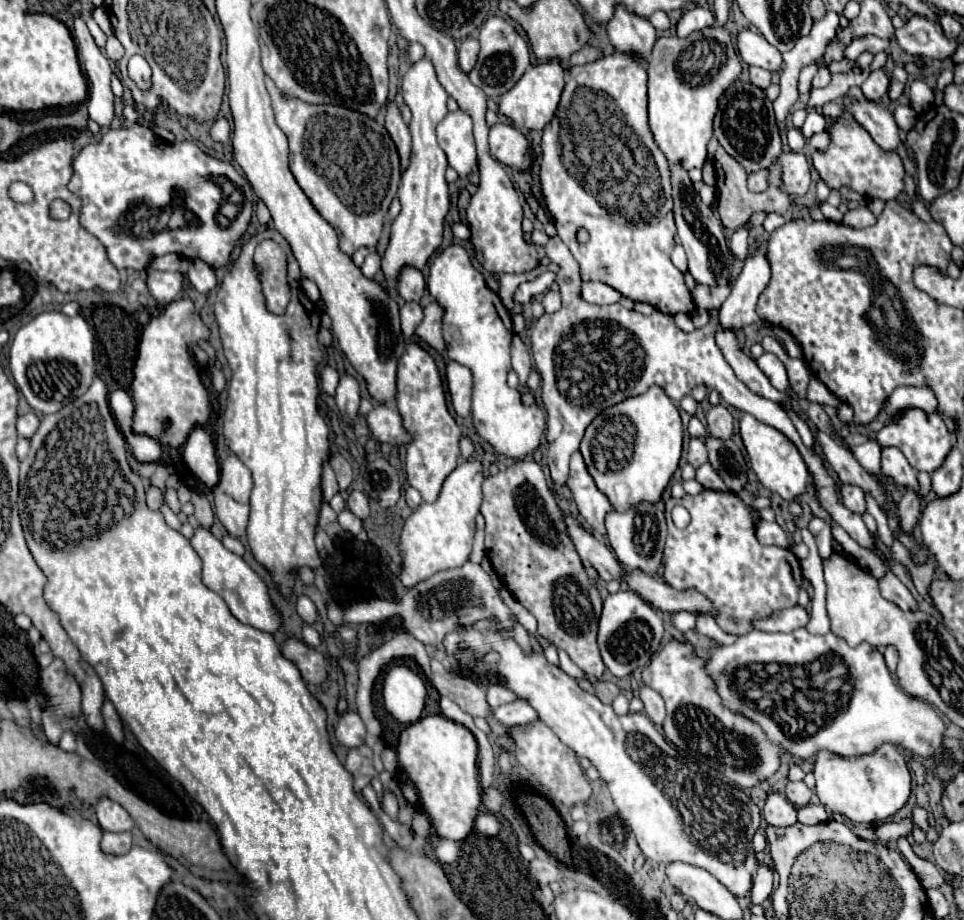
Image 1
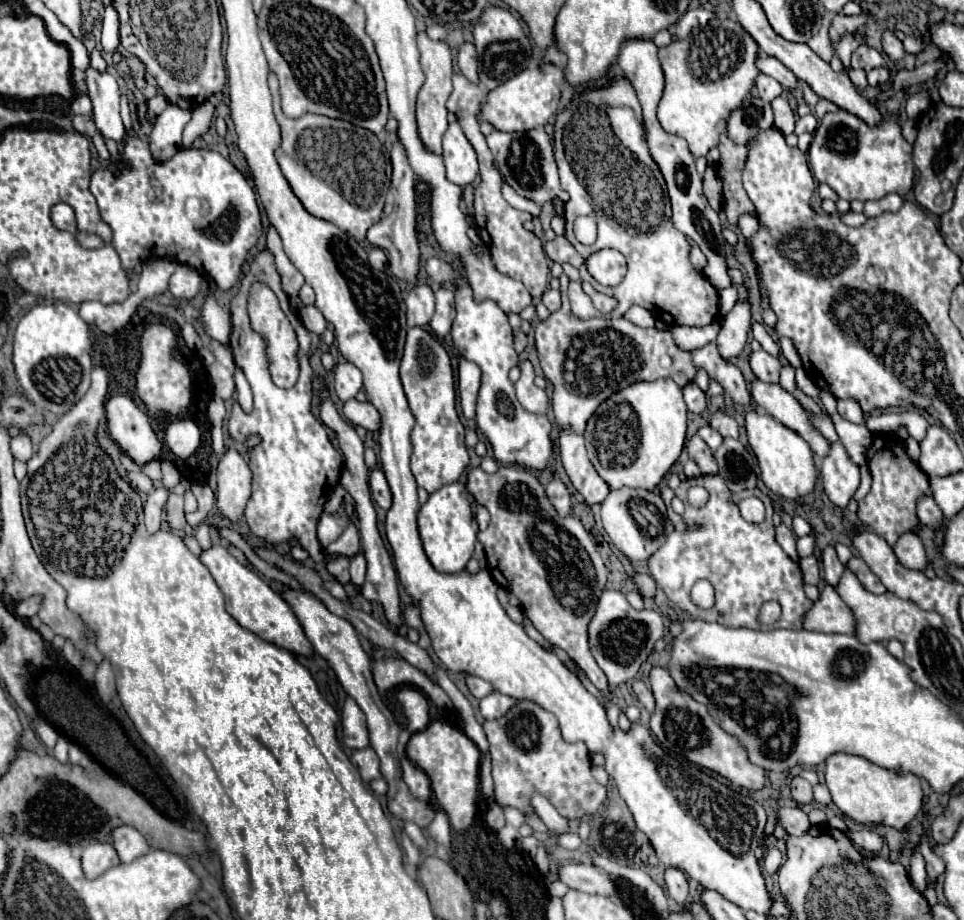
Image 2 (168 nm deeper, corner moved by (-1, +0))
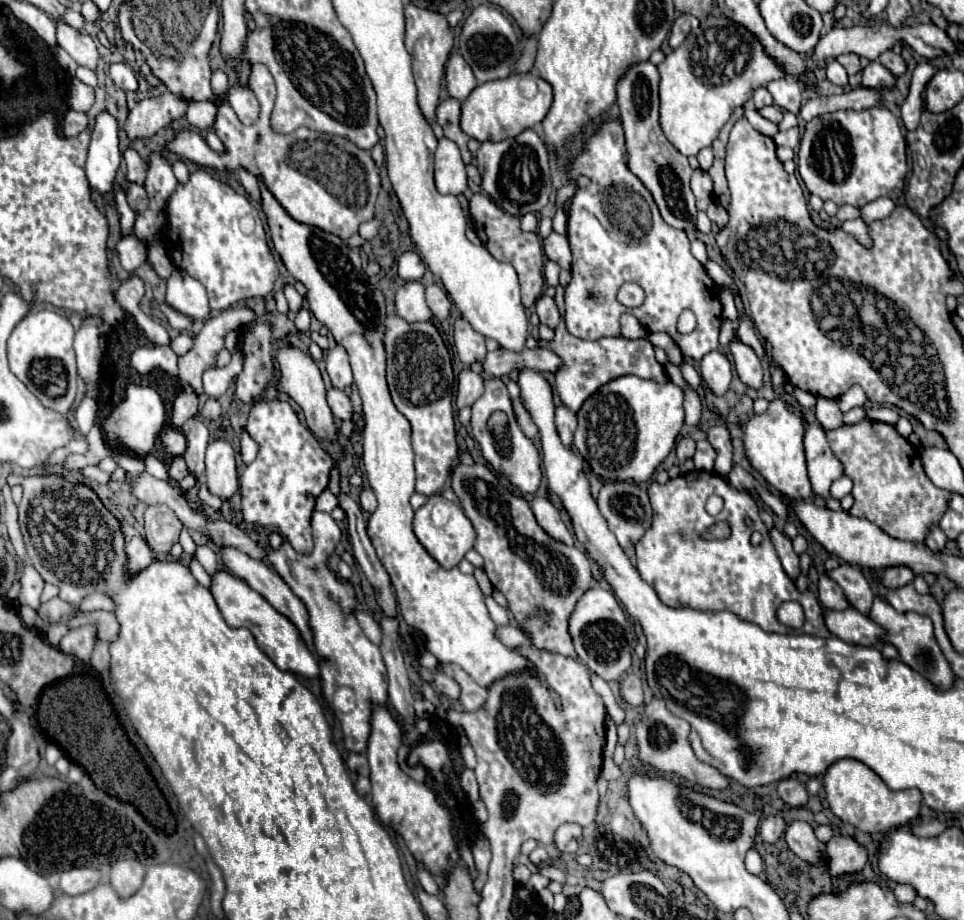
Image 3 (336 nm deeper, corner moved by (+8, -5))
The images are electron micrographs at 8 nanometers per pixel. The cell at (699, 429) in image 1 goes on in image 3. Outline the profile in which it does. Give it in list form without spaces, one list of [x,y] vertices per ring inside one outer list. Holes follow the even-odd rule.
[[[707,440],[697,442],[697,452],[695,452],[695,456],[693,456],[693,462],[695,462],[695,468],[697,468],[697,470],[713,472],[715,450],[713,450],[713,446],[711,446]]]

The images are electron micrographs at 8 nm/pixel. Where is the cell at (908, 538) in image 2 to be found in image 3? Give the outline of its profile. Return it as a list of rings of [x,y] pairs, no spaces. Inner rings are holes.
[[[905,566],[887,568],[887,570],[883,572],[883,586],[895,590],[895,588],[901,588],[901,586],[909,584],[911,578],[913,578],[913,572],[911,572],[909,568],[905,568]]]

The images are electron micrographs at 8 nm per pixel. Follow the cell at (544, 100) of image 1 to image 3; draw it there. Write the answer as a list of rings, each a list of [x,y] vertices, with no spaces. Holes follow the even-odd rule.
[[[533,72],[513,74],[505,80],[491,80],[489,84],[479,84],[461,104],[461,130],[479,142],[501,142],[539,124],[552,100],[551,85],[545,84],[545,80]]]

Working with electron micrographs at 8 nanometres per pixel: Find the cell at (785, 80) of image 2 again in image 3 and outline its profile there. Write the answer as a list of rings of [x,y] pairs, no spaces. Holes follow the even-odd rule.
[[[773,80],[773,82],[767,84],[767,90],[771,92],[775,104],[781,110],[799,114],[799,106],[801,106],[801,100],[803,100],[803,94],[801,94],[803,90],[801,90],[801,84],[797,80],[793,80],[793,86],[787,80]]]

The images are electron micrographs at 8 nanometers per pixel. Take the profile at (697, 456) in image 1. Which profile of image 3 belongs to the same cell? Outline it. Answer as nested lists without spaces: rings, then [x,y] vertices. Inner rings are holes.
[[[681,438],[677,442],[677,458],[679,462],[685,462],[687,458],[693,458],[695,454],[695,442],[691,438]]]

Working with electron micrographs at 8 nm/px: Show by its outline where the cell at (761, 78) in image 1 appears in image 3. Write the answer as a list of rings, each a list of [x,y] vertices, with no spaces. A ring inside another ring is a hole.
[[[759,88],[759,90],[755,90],[755,94],[753,94],[753,102],[755,102],[755,108],[759,110],[759,108],[763,108],[763,106],[773,104],[773,98],[771,98],[771,94],[769,94],[767,88]]]

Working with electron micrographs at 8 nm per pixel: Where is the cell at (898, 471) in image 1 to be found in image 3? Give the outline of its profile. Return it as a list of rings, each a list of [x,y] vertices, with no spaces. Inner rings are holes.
[[[935,526],[935,528],[929,530],[929,536],[927,536],[925,544],[927,544],[933,552],[941,552],[941,550],[945,548],[945,544],[947,544],[947,536],[941,532],[941,528]]]

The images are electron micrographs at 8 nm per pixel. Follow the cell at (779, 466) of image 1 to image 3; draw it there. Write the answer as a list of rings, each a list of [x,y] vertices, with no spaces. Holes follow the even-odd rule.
[[[775,398],[767,412],[751,416],[745,424],[745,452],[751,466],[763,476],[763,480],[779,494],[791,500],[811,498],[811,482],[807,476],[807,460],[803,452],[803,422],[797,414],[787,410],[787,406]]]

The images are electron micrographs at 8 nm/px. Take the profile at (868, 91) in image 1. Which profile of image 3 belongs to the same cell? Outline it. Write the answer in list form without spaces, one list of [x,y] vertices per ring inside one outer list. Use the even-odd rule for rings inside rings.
[[[875,60],[863,68],[863,82],[861,84],[867,88],[895,88],[897,78],[879,60]]]

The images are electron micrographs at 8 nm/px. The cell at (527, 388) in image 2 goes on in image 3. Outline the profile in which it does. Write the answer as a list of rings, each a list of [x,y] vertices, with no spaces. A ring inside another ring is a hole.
[[[517,398],[517,400],[513,400],[513,410],[515,410],[515,416],[517,416],[517,422],[519,422],[519,426],[521,426],[521,430],[525,432],[525,436],[529,436],[531,440],[535,440],[537,442],[537,438],[539,438],[539,432],[537,432],[537,426],[533,424],[533,420],[531,420],[531,416],[529,416],[529,412],[523,408],[523,404],[521,404],[521,400]]]

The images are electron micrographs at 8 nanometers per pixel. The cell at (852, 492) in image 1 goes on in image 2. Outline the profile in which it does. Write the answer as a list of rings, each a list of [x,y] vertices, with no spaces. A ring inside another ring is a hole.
[[[830,443],[830,455],[820,461],[820,475],[828,499],[844,509],[860,485],[860,471],[842,445]]]

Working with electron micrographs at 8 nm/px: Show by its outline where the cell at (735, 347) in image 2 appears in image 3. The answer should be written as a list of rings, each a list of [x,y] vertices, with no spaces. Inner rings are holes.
[[[709,352],[701,360],[701,378],[715,396],[723,396],[731,384],[731,364],[721,352]]]

